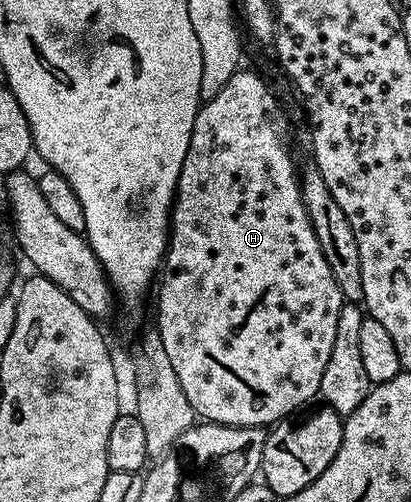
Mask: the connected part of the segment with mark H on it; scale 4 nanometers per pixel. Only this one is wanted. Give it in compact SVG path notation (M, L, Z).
M241 67L241 68L238 68L238 70L237 70L237 72L236 72L236 73L233 73L233 74L232 74L232 75L231 75L231 79L227 79L227 83L226 83L226 84L225 84L225 85L224 85L224 86L223 86L223 87L222 87L222 88L221 88L221 90L220 90L220 91L219 91L219 95L215 95L215 96L214 96L214 97L213 97L213 98L212 98L212 99L210 99L210 100L209 100L209 101L207 101L207 102L204 102L204 104L202 104L202 106L201 106L201 108L200 108L200 109L198 109L198 110L197 110L197 114L196 114L196 115L195 115L195 127L194 127L194 128L193 128L193 130L192 130L192 131L191 131L191 143L190 143L190 144L189 144L189 146L188 146L188 147L187 147L187 155L186 155L186 156L185 156L185 158L184 158L184 159L183 159L183 167L182 167L182 168L181 168L181 170L180 170L180 171L179 171L179 183L178 183L178 184L177 184L177 195L176 195L176 197L174 197L174 199L173 199L173 208L172 208L172 210L171 210L171 216L170 216L170 218L169 218L169 243L168 243L168 245L166 245L166 247L165 247L165 260L164 260L164 261L162 261L162 262L161 262L161 268L160 268L160 270L159 270L159 280L158 280L158 281L157 281L157 282L156 282L156 285L155 285L155 293L156 293L156 289L157 289L157 318L155 318L155 324L156 324L156 327L157 327L157 329L158 329L158 331L159 331L159 333L160 333L160 335L161 335L161 336L162 336L162 339L163 339L163 348L164 348L164 350L166 350L166 351L167 351L167 356L168 356L168 358L169 358L169 359L171 359L171 364L172 364L172 366L173 366L173 367L174 367L174 369L175 369L175 375L177 375L177 376L178 376L178 379L179 379L179 384L180 384L180 386L181 386L181 387L183 387L183 392L184 392L184 394L185 394L185 395L187 395L187 400L188 400L188 402L189 402L189 403L191 403L191 407L193 407L193 408L194 408L194 411L195 411L195 413L196 413L196 416L197 416L197 417L198 417L198 418L200 418L200 420L201 420L201 421L202 421L202 422L205 422L205 423L212 423L212 424L214 424L214 425L259 425L259 426L262 426L262 427L269 427L269 426L272 426L272 425L273 425L273 424L274 424L274 423L277 423L277 422L280 422L280 421L281 421L281 420L282 420L282 419L285 419L285 418L288 418L288 417L285 417L285 416L287 416L287 415L288 415L288 413L293 413L293 412L295 412L295 411L296 411L296 409L297 409L297 408L299 408L299 407L300 407L300 405L305 405L305 404L307 404L307 403L308 403L308 401L309 401L309 400L311 400L311 399L312 399L312 397L314 397L314 398L316 398L316 397L317 397L317 396L318 396L318 394L320 394L320 392L321 392L321 384L322 384L322 383L323 383L323 370L324 370L324 369L326 369L326 368L327 368L327 359L331 359L331 347L335 347L335 327L339 327L339 311L340 311L340 310L341 310L341 307L342 307L342 304L343 304L343 298L342 298L342 296L341 296L341 292L340 292L340 291L339 291L339 283L335 283L335 275L331 275L331 267L327 267L327 259L323 259L323 251L322 251L322 250L321 250L321 248L320 248L320 247L319 247L319 239L315 239L315 231L314 231L314 230L313 230L313 228L312 228L312 227L311 227L311 219L310 219L310 218L309 218L309 216L308 216L308 215L307 215L307 207L306 207L306 206L305 206L305 204L304 204L304 203L303 203L303 199L302 199L302 198L301 198L301 182L300 182L300 180L299 180L299 169L296 169L296 167L295 167L295 166L293 166L293 157L292 157L292 155L291 155L291 154L289 154L289 145L288 145L288 143L287 143L287 142L285 142L285 125L284 125L284 121L285 121L285 117L284 117L284 115L283 115L283 114L281 114L281 105L280 105L280 103L279 103L279 102L277 102L277 97L276 97L276 95L275 95L275 94L273 94L273 89L272 89L272 87L271 87L271 86L269 86L269 85L268 85L268 83L267 83L267 82L265 82L265 81L264 81L264 79L263 79L263 78L261 78L261 77L260 77L260 75L259 75L259 74L257 74L257 73L252 73L252 71L251 71L251 70L249 70L249 69L245 69L245 67Z

